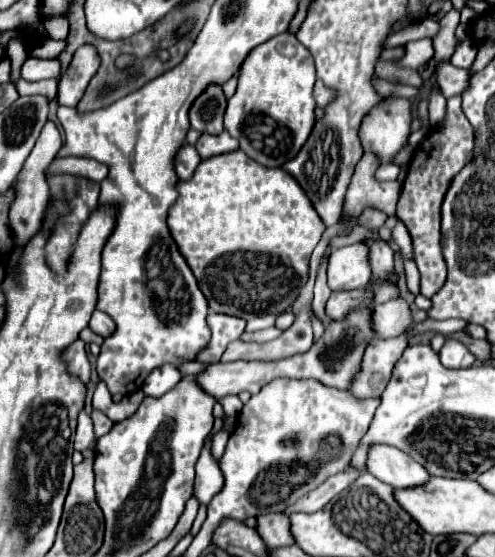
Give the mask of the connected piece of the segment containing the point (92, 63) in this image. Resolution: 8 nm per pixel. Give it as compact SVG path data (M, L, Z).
M82 46L76 50L70 68L58 82L58 102L62 106L76 108L84 96L84 90L92 76L100 68L100 56L92 46Z

